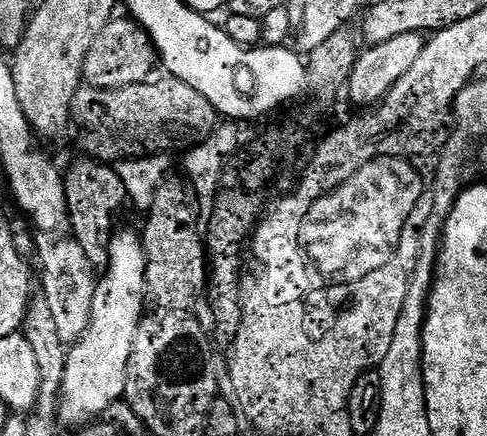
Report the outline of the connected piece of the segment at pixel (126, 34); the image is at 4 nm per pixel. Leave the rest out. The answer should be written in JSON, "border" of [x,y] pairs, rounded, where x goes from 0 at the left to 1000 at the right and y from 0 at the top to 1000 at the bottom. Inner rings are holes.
{"border":[[[265,37],[234,39],[218,55],[211,73],[195,85],[195,96],[187,103],[187,115],[179,119],[172,151],[172,186],[181,195],[205,206],[234,206],[236,202],[261,202],[269,193],[308,186],[316,177],[314,149],[322,151],[326,131],[320,108],[296,62]]]}

